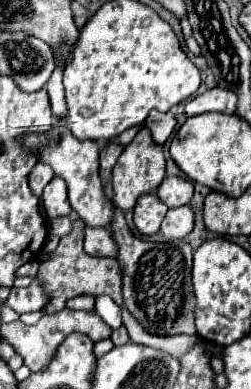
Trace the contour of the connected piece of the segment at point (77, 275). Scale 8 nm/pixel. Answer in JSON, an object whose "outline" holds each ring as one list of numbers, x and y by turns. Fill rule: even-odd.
{"outline":[[76,218,72,234,60,238,58,248,52,252,52,258,48,262,40,264,38,278,40,278,40,286,44,290,44,296,48,298,46,306,42,308,44,314,62,310,68,300,82,296,82,294,88,294,94,298,106,294,116,304,122,304,122,274,120,274,120,266,118,266,116,258,108,258,108,256,102,258,102,256,86,254,82,248,82,240,84,240,84,222,80,218]]}

